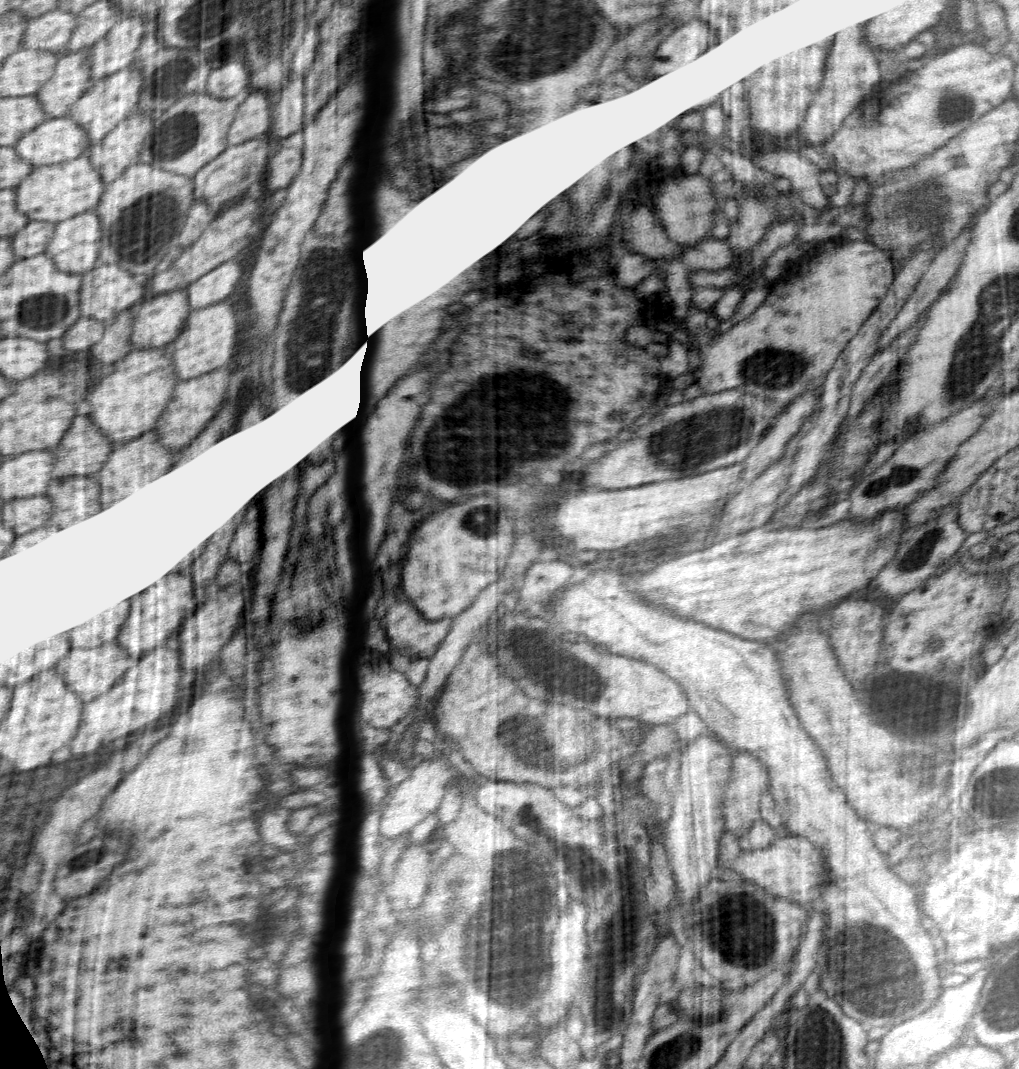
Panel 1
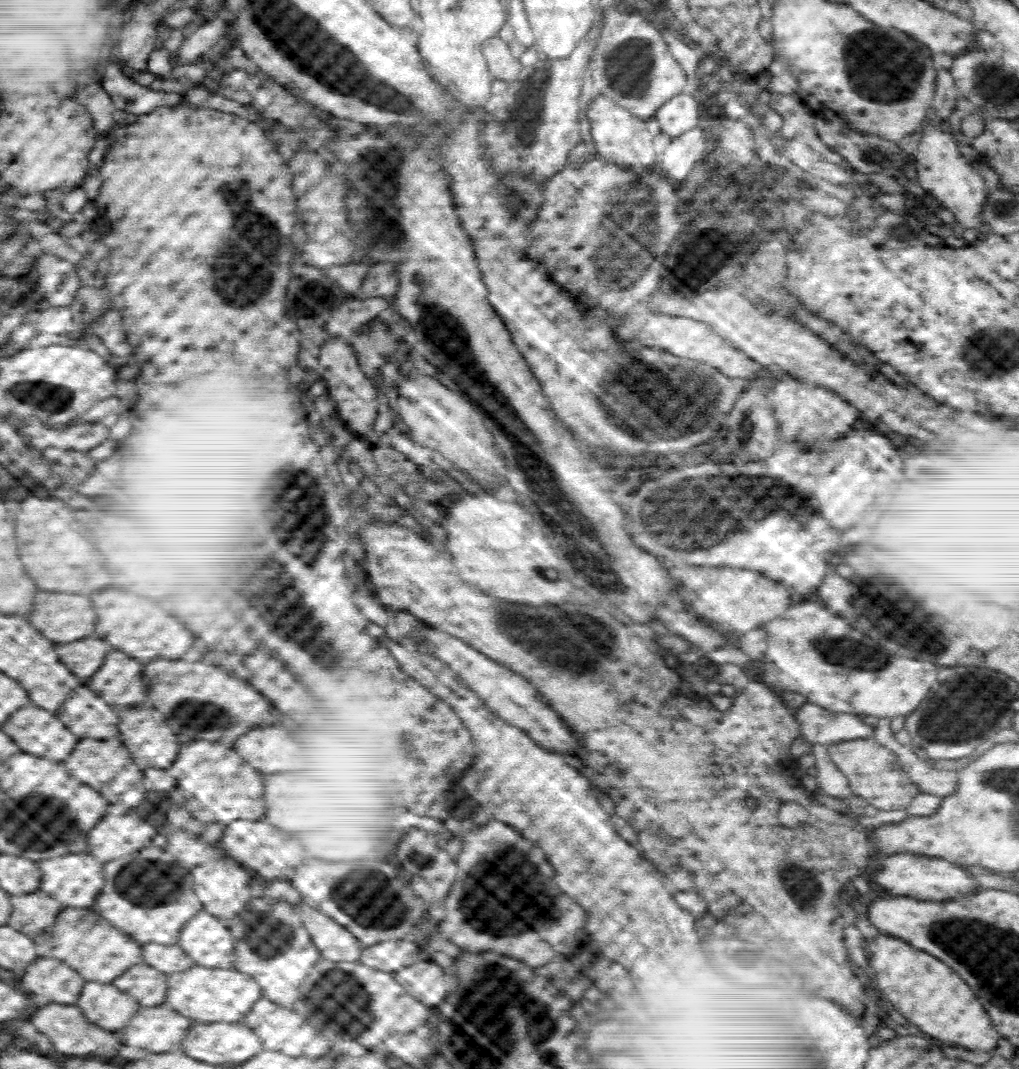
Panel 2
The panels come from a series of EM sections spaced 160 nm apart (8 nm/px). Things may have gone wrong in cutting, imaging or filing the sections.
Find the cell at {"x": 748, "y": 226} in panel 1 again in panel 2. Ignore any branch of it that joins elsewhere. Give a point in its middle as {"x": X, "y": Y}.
{"x": 875, "y": 773}

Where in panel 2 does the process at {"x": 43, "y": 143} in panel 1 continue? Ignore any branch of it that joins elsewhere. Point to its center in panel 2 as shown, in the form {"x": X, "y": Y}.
{"x": 222, "y": 1043}

